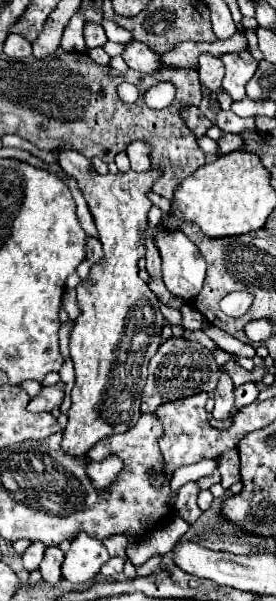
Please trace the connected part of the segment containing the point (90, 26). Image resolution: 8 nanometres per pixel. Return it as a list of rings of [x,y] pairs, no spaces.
[[[87,23],[85,25],[85,35],[83,37],[85,37],[85,43],[87,43],[89,49],[103,47],[107,43],[107,35],[105,35],[103,27],[101,25],[95,25],[95,23]]]

